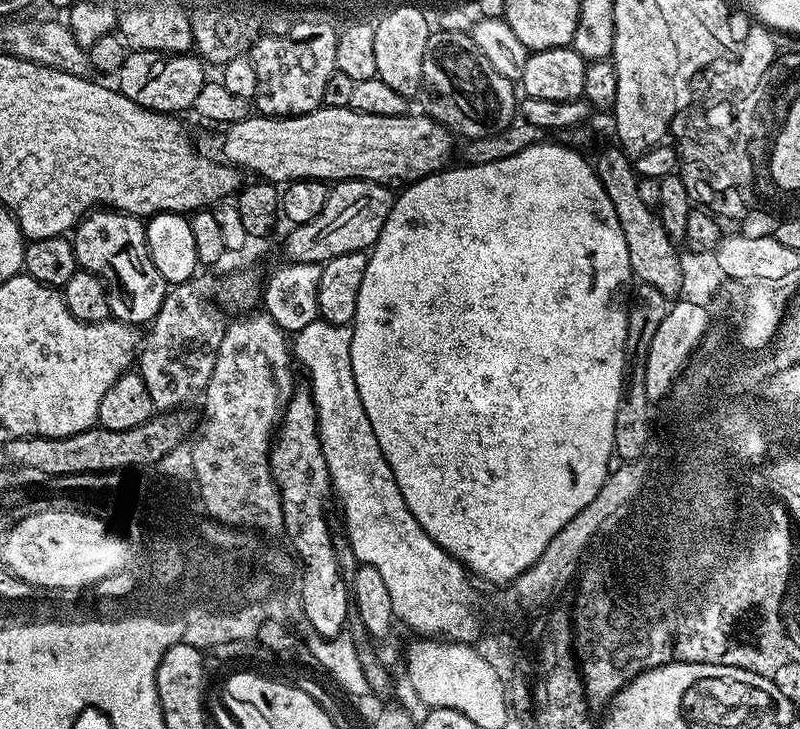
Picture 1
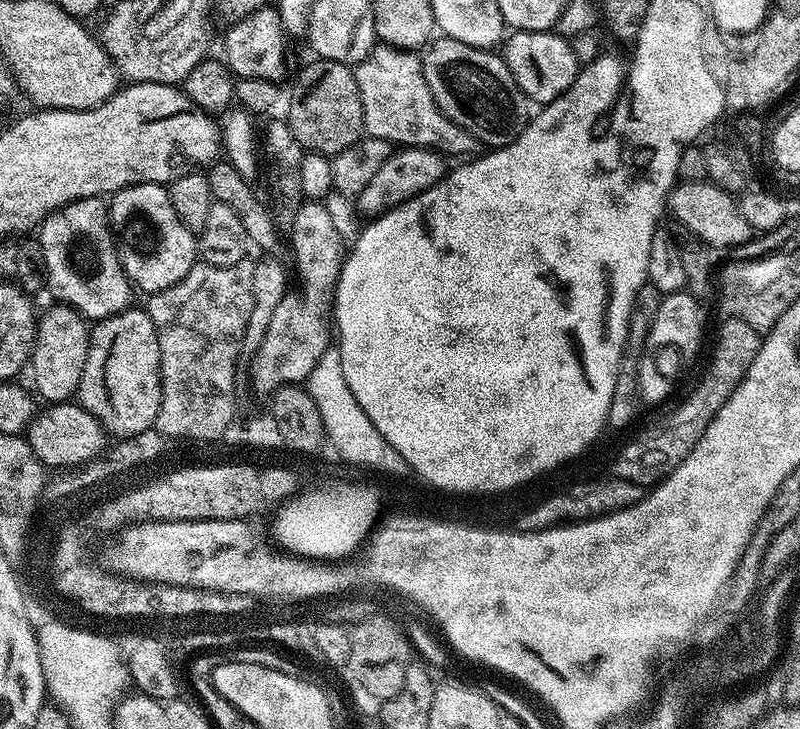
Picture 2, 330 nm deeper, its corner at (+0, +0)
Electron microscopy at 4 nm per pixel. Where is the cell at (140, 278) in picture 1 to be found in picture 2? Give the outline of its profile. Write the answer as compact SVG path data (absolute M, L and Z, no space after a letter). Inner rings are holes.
M91 196L61 208L38 228L38 239L48 267L46 288L49 293L52 291L51 299L75 308L92 322L126 312L134 304L134 285L124 272L118 240L112 237L108 216L109 201Z

